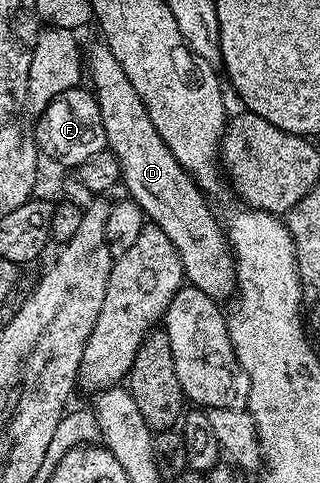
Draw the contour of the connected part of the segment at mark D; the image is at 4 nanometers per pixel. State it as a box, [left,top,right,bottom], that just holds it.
[84,39,238,301]

